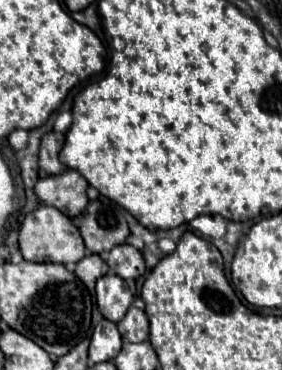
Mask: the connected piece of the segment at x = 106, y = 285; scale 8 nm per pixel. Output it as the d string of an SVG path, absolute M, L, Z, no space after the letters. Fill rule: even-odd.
M105 274L97 280L97 306L107 320L119 322L131 304L133 294L117 274Z

